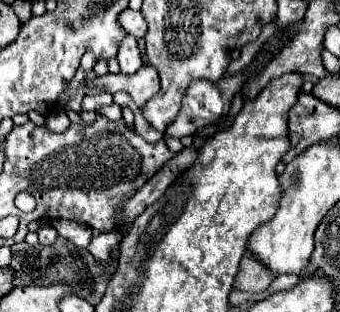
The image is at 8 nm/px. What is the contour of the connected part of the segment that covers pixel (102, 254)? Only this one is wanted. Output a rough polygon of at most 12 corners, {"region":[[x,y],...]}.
{"region":[[117,232],[91,240],[87,250],[101,262],[111,264],[111,248],[119,244]]}

